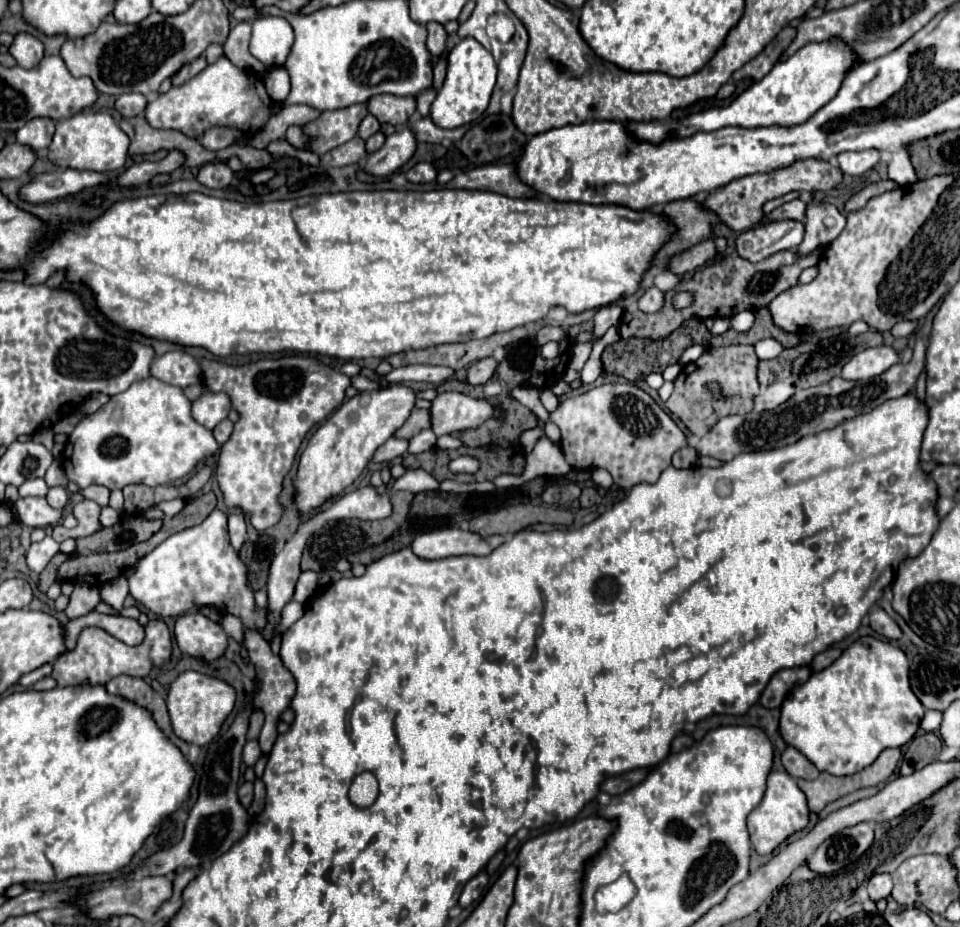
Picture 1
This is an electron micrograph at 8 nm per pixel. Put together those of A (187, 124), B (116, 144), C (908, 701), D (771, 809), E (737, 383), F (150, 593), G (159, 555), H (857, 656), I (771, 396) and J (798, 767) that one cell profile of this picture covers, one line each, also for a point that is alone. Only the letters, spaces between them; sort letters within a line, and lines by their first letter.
A
B
C H
D
E
F G
I
J

